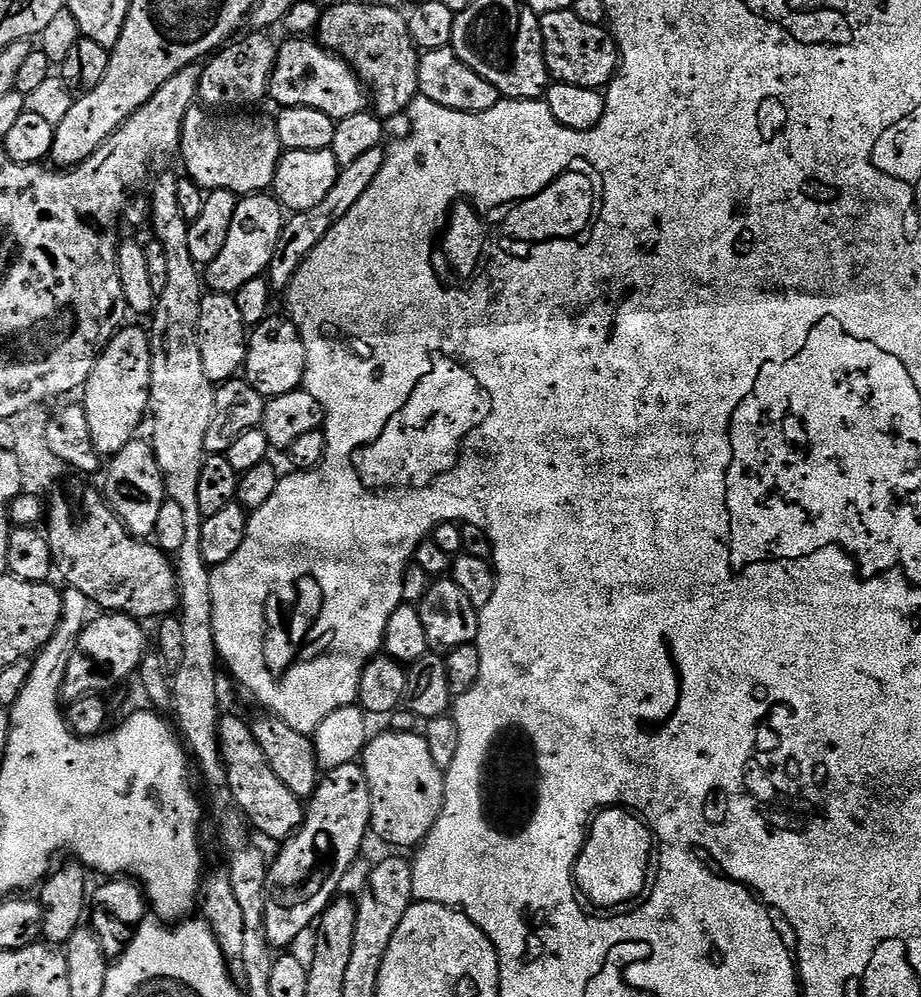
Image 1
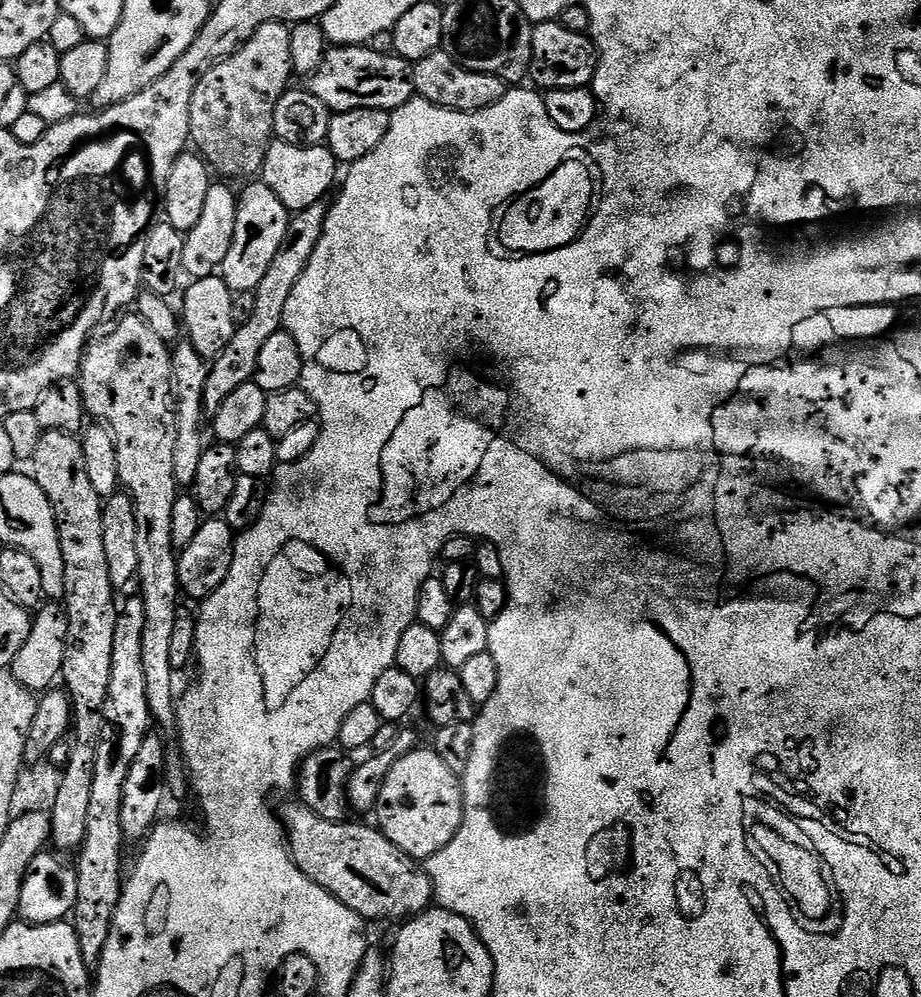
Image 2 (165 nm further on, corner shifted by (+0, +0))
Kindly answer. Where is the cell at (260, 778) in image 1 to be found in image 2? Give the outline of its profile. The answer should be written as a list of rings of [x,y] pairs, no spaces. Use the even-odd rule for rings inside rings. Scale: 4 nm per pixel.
[[[293,802],[288,804],[278,812],[280,823],[283,824],[286,839],[292,854],[292,860],[322,890],[326,890],[338,902],[342,902],[354,914],[360,916],[361,921],[368,920],[400,920],[404,922],[409,917],[419,916],[422,912],[427,912],[434,904],[434,893],[432,883],[427,871],[411,856],[407,856],[390,838],[386,838],[380,833],[379,827],[371,826],[367,828],[364,824],[348,824],[349,822],[337,822],[318,818],[314,810],[310,810],[306,805]]]

